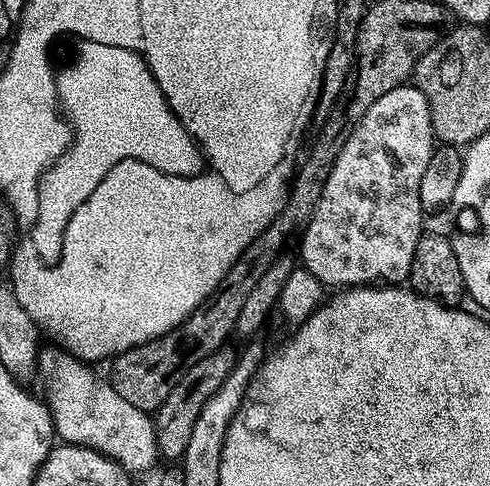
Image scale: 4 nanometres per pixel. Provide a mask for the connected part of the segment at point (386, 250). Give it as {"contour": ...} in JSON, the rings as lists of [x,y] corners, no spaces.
{"contour":[[[403,84],[392,88],[392,92],[384,92],[384,96],[380,96],[380,100],[376,100],[376,104],[372,104],[372,108],[368,108],[368,112],[364,112],[362,119],[354,125],[354,130],[348,136],[344,149],[340,151],[340,156],[336,156],[336,165],[332,167],[332,176],[328,176],[328,184],[324,184],[324,196],[320,196],[320,204],[316,204],[314,217],[310,219],[310,223],[300,234],[300,239],[302,238],[301,265],[309,274],[316,276],[316,280],[322,283],[323,287],[353,288],[375,284],[402,284],[409,279],[417,242],[421,240],[424,233],[424,227],[422,227],[424,211],[420,200],[420,184],[424,177],[424,170],[428,168],[430,157],[433,156],[435,149],[436,139],[432,128],[428,100],[424,96],[424,92],[420,92],[418,86]]]}

